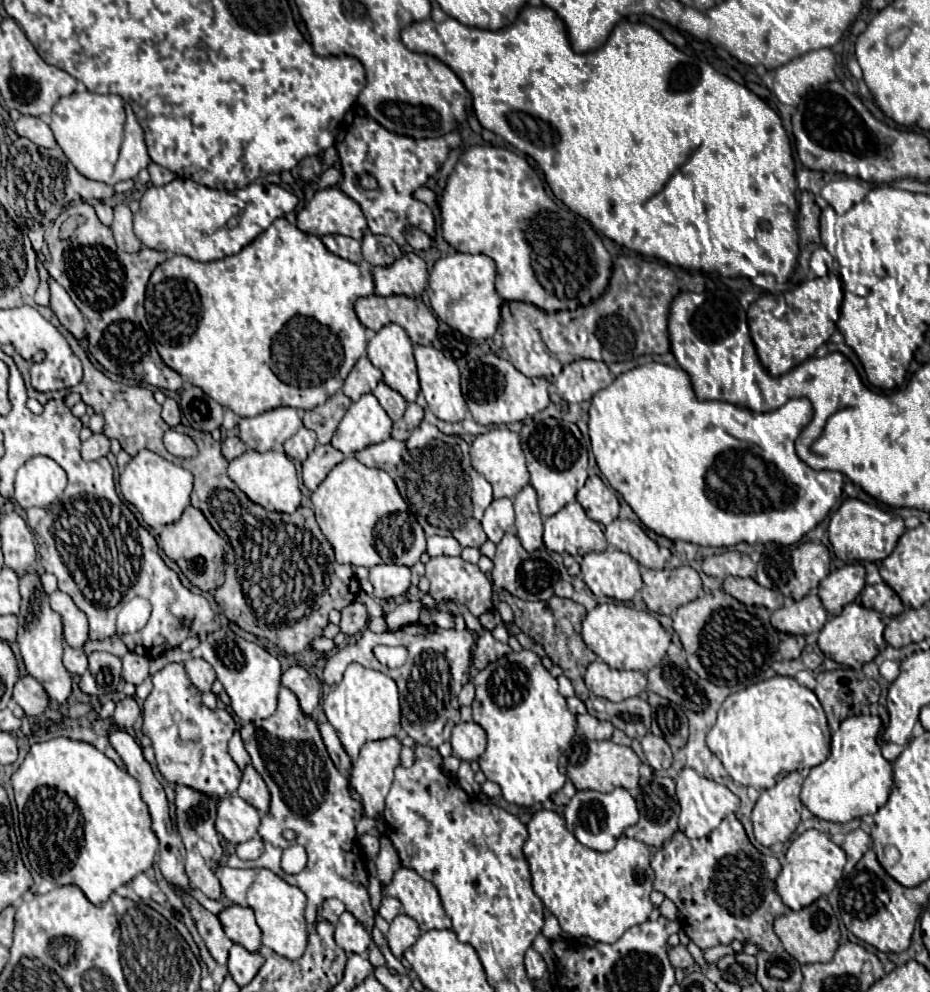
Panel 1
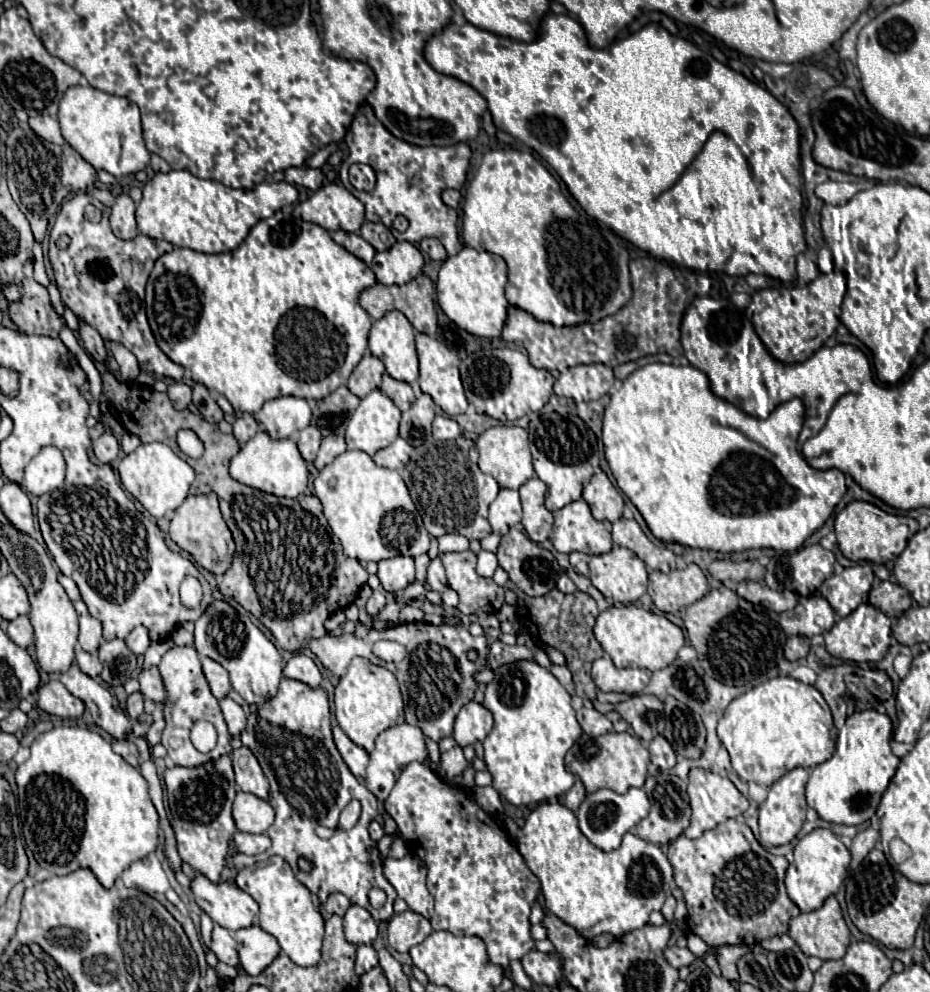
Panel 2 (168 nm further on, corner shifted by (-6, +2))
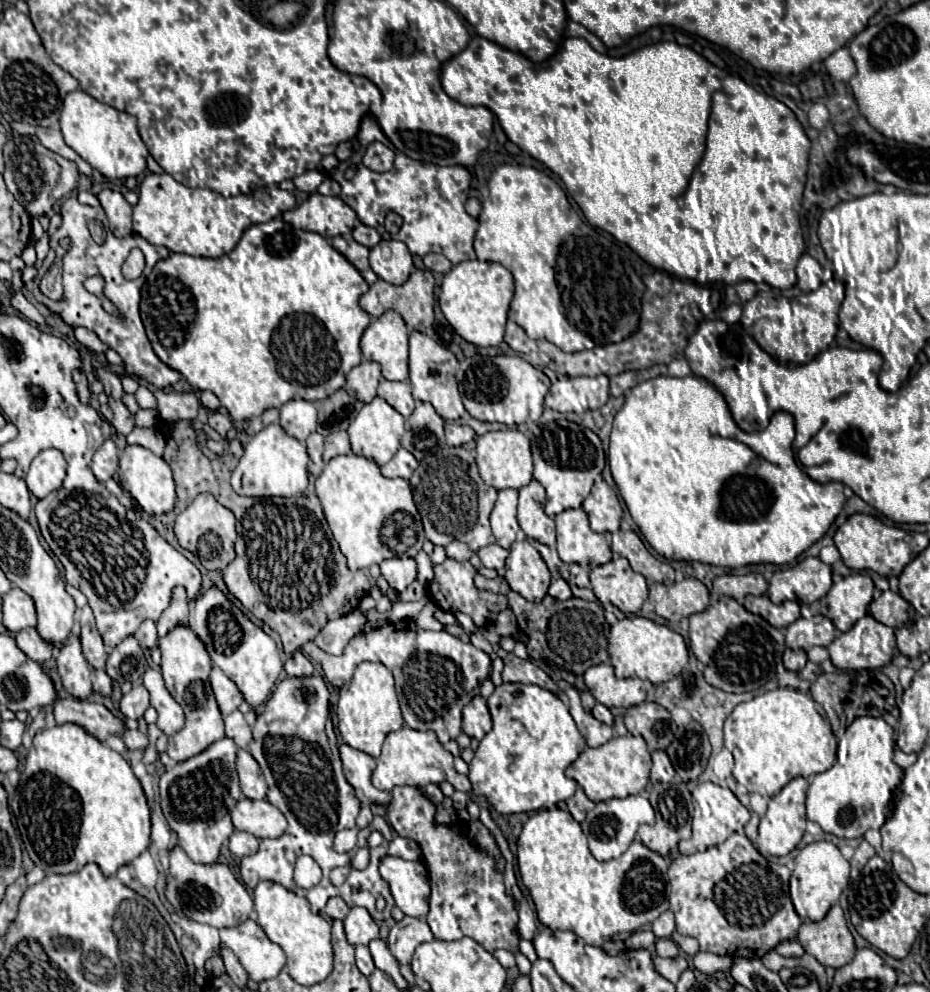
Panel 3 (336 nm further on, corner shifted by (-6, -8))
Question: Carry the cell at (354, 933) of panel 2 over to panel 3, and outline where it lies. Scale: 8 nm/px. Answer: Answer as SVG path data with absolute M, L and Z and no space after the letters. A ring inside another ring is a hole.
M353 907L343 923L351 945L369 945L373 939L379 939L379 927L363 907Z

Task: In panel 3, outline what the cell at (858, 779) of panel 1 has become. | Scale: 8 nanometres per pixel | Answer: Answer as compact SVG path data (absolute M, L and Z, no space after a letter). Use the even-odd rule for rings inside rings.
M855 719L838 742L835 765L815 775L807 789L807 819L817 821L823 831L847 839L863 837L867 829L879 829L889 815L889 801L903 775L903 769L893 763L893 747L893 727L883 719Z

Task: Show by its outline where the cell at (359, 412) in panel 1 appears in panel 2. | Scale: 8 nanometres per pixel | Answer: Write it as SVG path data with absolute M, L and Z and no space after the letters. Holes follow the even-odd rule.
M379 389L371 391L361 399L361 405L351 415L345 433L347 449L375 455L379 449L391 445L397 439L399 421L401 411L395 407L395 403Z

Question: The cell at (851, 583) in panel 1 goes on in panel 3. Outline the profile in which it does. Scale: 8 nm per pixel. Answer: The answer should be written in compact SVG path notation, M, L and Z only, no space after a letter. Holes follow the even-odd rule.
M853 573L835 583L819 601L821 613L827 615L839 631L849 631L857 619L867 615L873 599L873 581L869 575Z

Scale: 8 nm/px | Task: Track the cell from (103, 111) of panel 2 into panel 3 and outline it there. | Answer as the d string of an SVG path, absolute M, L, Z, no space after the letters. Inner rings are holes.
M81 89L71 91L65 97L61 111L61 133L65 137L65 143L69 143L73 151L77 151L93 169L97 169L107 179L137 177L147 169L145 159L149 153L137 133L136 119L126 112L95 101Z

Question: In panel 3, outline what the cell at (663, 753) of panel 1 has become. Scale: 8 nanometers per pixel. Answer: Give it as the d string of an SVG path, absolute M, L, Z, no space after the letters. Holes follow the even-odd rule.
M653 751L653 753L651 753L651 759L653 759L651 779L669 783L669 781L675 777L675 769L673 769L667 753L665 753L665 751Z

